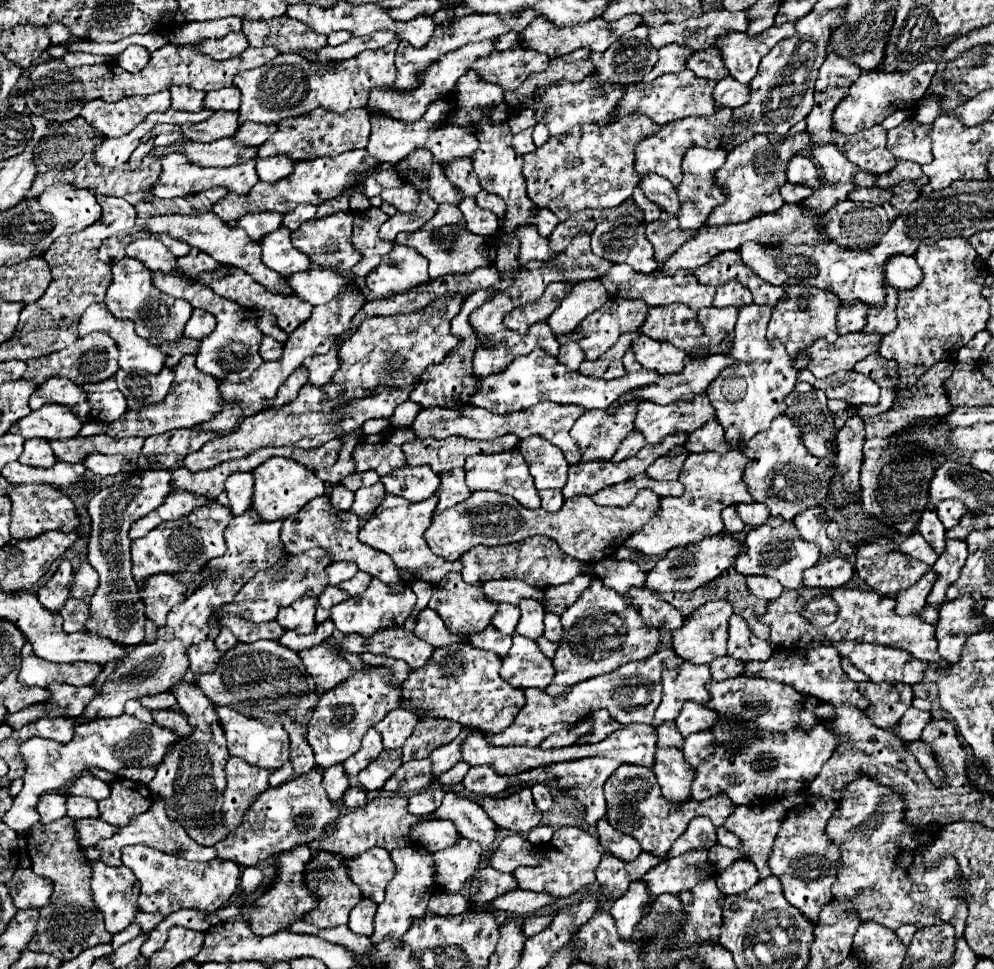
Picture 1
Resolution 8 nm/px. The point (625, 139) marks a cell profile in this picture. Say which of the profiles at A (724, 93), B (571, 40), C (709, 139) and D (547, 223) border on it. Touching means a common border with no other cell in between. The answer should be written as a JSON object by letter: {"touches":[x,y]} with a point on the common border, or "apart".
{"A":"apart","B":"apart","C":{"touches":[636,146]},"D":{"touches":[552,212]}}

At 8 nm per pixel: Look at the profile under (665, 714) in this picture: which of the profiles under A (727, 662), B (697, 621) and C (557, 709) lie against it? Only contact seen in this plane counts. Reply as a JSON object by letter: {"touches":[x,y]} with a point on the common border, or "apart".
{"A":{"touches":[710,672]},"B":{"touches":[695,663]},"C":{"touches":[653,715]}}

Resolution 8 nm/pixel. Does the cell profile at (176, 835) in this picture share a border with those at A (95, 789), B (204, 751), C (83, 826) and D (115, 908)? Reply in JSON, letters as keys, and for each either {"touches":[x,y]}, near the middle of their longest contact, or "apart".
{"A":"apart","B":{"touches":[183,827]},"C":{"touches":[107,838]},"D":{"touches":[110,865]}}

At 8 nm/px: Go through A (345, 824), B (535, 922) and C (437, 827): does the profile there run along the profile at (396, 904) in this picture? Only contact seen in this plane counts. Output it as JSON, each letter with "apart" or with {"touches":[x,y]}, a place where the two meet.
{"A":{"touches":[401,847]},"B":"apart","C":{"touches":[423,847]}}

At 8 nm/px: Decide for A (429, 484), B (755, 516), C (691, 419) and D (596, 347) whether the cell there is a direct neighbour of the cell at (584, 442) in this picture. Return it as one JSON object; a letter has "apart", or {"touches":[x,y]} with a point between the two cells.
{"A":"apart","B":"apart","C":{"touches":[635,415]},"D":"apart"}

